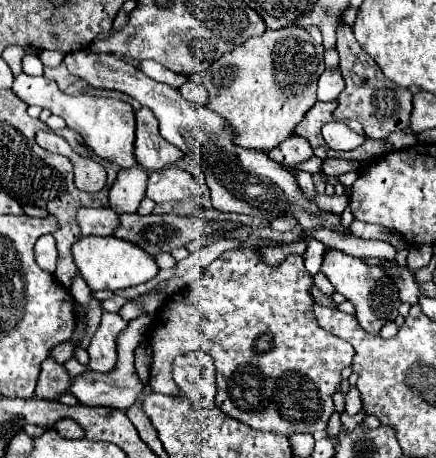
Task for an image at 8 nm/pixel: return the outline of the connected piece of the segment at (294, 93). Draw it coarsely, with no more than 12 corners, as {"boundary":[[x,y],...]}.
{"boundary":[[298,26],[218,58],[202,86],[232,142],[268,152],[316,102],[324,48]]}

